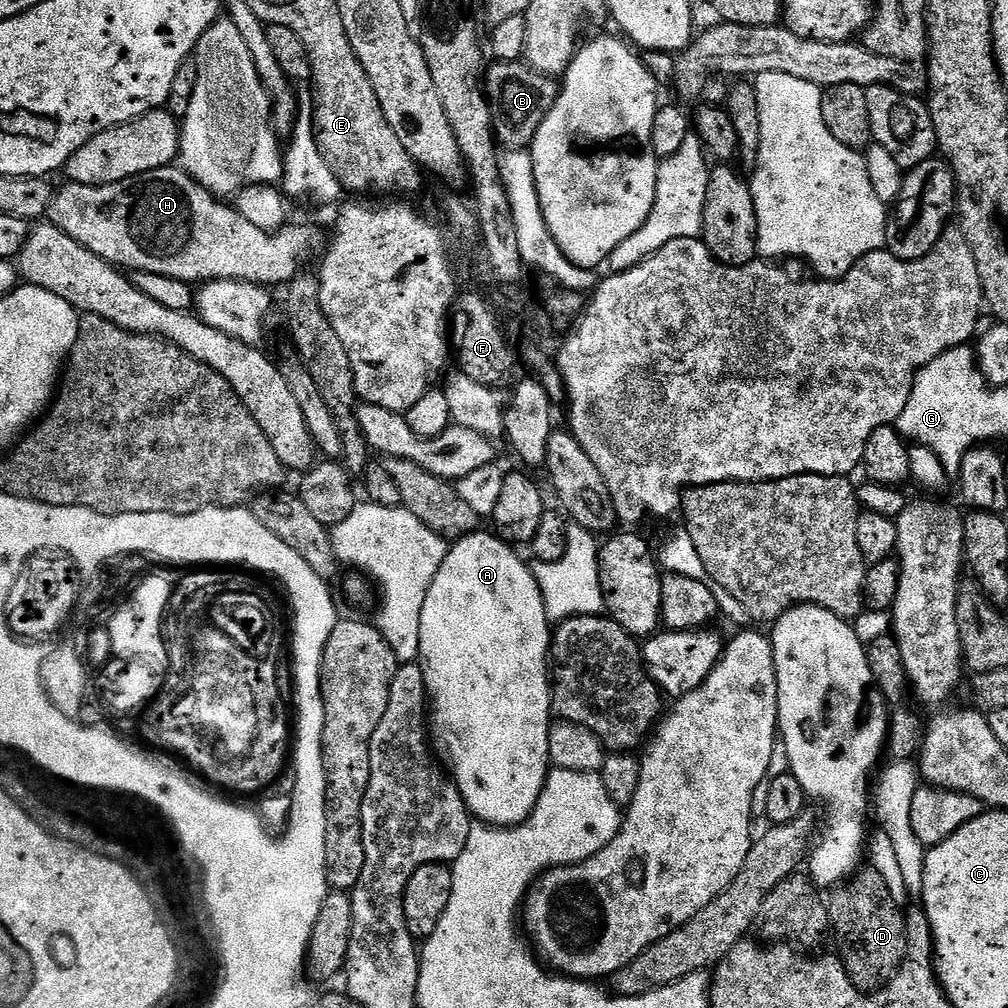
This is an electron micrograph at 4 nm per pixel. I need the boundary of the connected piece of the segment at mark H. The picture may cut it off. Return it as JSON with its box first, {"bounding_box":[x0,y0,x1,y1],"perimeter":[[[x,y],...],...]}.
{"bounding_box":[46,166,320,286],"perimeter":[[[169,166],[159,168],[158,170],[150,170],[141,176],[135,176],[129,180],[122,182],[114,182],[113,184],[103,184],[102,186],[82,186],[71,182],[65,183],[65,188],[55,193],[54,199],[48,204],[46,220],[49,224],[57,224],[58,227],[66,234],[70,234],[70,238],[74,238],[74,242],[78,242],[82,246],[86,246],[86,250],[90,250],[94,254],[98,254],[98,258],[107,260],[110,264],[115,264],[121,270],[129,270],[133,273],[153,272],[154,274],[162,274],[169,276],[175,280],[187,280],[189,282],[207,282],[210,280],[249,280],[252,284],[261,286],[273,286],[272,284],[287,285],[301,271],[304,259],[315,250],[320,244],[320,232],[316,228],[311,228],[308,224],[289,223],[278,232],[267,232],[260,230],[258,226],[254,226],[254,222],[250,222],[246,218],[242,218],[242,214],[237,212],[231,203],[225,202],[223,199],[217,198],[203,188],[201,184],[196,183],[183,167]]]}

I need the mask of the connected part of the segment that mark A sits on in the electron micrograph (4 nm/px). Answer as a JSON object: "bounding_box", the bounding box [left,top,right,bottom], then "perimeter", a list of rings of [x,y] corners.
{"bounding_box":[420,530,554,828],"perimeter":[[[477,530],[470,533],[469,536],[462,536],[459,540],[455,541],[449,547],[446,558],[442,562],[442,566],[438,570],[438,574],[434,578],[434,582],[430,586],[430,590],[426,594],[426,602],[422,606],[422,626],[420,627],[420,660],[424,669],[424,677],[426,678],[426,686],[428,687],[428,698],[430,701],[430,736],[434,741],[434,748],[437,753],[442,757],[444,755],[443,763],[450,769],[451,775],[454,777],[458,790],[462,794],[462,798],[466,802],[468,811],[472,813],[477,821],[483,822],[489,826],[497,828],[510,828],[513,824],[520,824],[525,820],[530,813],[534,810],[534,806],[540,803],[540,792],[544,788],[544,781],[548,779],[550,771],[550,761],[548,759],[548,730],[554,723],[554,713],[552,710],[552,683],[550,679],[550,653],[552,650],[552,633],[554,631],[553,625],[548,619],[546,614],[546,606],[542,598],[542,590],[536,581],[535,571],[531,567],[527,568],[524,565],[524,560],[519,556],[517,549],[508,541],[500,539],[499,536],[493,534],[491,531],[484,532],[485,530]]]}

